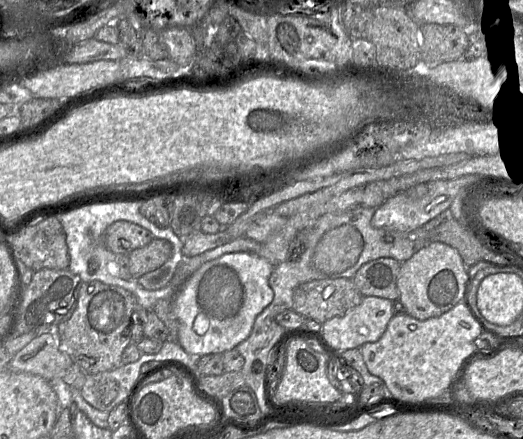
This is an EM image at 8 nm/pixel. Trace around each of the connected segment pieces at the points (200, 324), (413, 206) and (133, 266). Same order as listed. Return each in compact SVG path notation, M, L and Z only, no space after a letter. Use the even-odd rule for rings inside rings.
M233 252L206 262L179 288L174 313L179 322L178 343L192 357L224 353L247 339L256 317L273 301L269 278L274 266L257 253Z
M436 180L418 184L400 192L382 203L375 211L371 225L376 229L410 232L426 225L430 220L449 209L449 180Z
M154 238L144 247L133 250L129 256L129 269L138 279L142 275L161 267L171 256L172 245L168 240Z

